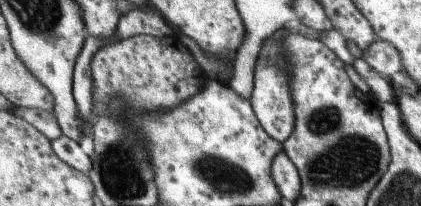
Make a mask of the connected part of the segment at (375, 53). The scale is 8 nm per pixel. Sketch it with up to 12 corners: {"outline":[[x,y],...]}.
{"outline":[[378,39],[363,58],[380,76],[403,69],[400,50]]}

